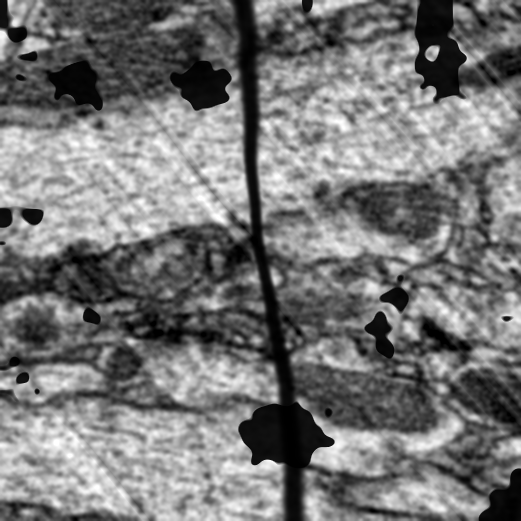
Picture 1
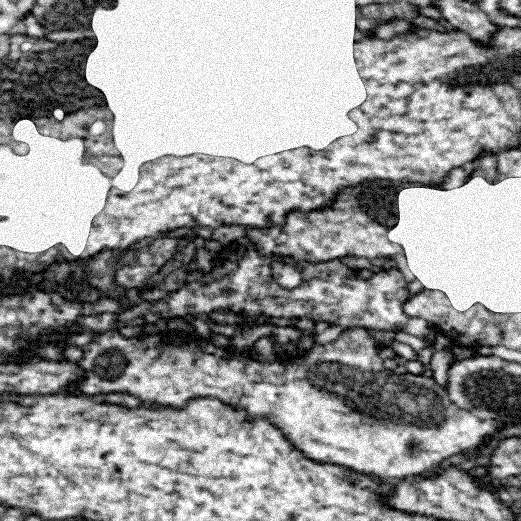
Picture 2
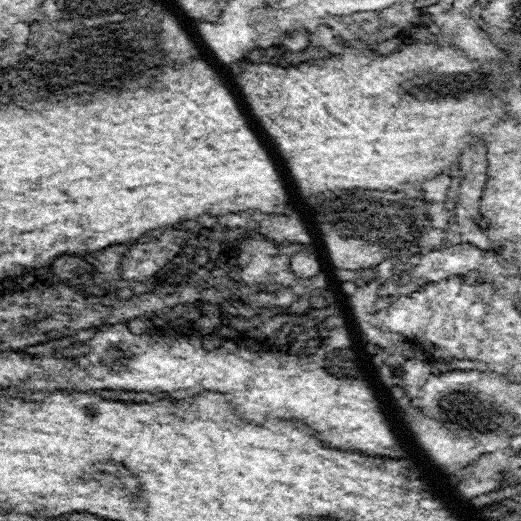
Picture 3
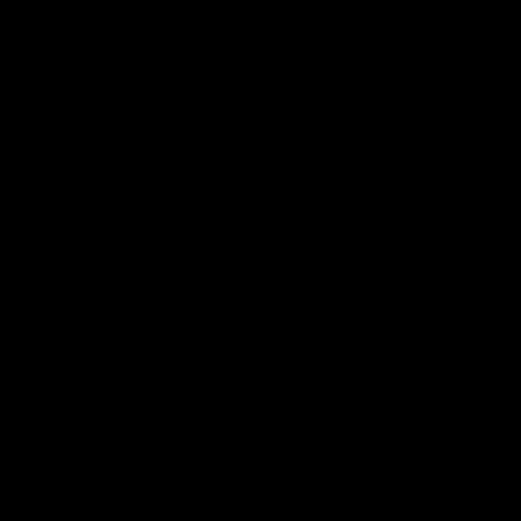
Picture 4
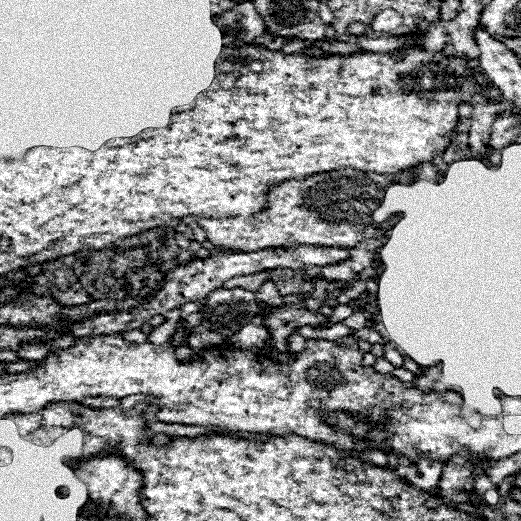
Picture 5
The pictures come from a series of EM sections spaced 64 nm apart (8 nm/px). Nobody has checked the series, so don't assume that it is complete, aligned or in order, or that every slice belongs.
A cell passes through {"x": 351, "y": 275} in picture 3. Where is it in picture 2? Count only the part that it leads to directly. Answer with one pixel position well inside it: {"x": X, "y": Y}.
{"x": 356, "y": 263}

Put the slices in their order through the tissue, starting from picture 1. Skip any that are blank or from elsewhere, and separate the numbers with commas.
1, 2, 3, 5

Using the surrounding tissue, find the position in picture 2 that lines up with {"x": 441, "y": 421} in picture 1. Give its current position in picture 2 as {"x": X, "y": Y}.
{"x": 453, "y": 420}

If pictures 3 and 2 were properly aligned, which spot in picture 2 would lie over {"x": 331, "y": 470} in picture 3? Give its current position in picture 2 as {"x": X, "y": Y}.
{"x": 313, "y": 482}

